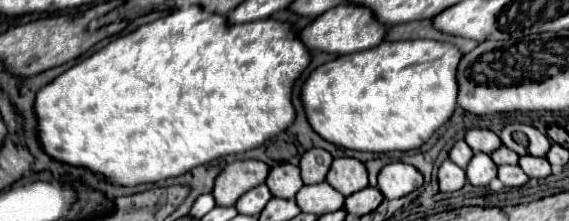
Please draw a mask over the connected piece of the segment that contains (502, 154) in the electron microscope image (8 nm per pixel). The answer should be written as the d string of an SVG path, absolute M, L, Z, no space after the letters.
M500 146L498 150L494 150L494 152L490 154L490 158L492 158L492 162L496 162L498 166L500 166L500 164L516 164L516 162L518 162L518 154L514 154L512 150L508 150L506 146Z

